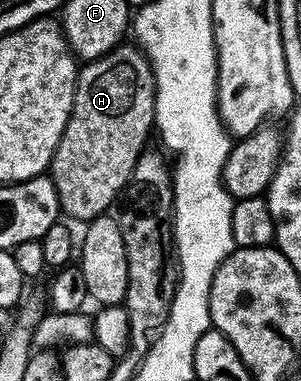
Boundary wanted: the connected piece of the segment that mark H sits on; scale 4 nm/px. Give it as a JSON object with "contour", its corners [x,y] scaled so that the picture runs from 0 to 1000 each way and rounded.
{"contour":[[[389,123],[382,131],[355,136],[346,147],[329,147],[319,157],[296,157],[262,181],[252,202],[252,244],[246,247],[246,268],[239,270],[239,297],[219,320],[219,341],[193,373],[186,402],[166,433],[166,459],[186,491],[193,520],[199,522],[199,554],[216,570],[243,567],[243,572],[226,570],[243,580],[269,577],[269,583],[289,583],[296,577],[316,577],[319,570],[349,564],[369,549],[359,543],[372,533],[372,543],[389,533],[392,517],[425,488],[425,470],[458,425],[468,399],[482,396],[488,378],[478,375],[492,367],[492,344],[502,349],[512,336],[518,310],[518,210],[505,202],[505,171],[495,168],[492,150],[465,134],[462,123],[412,123]]]}

